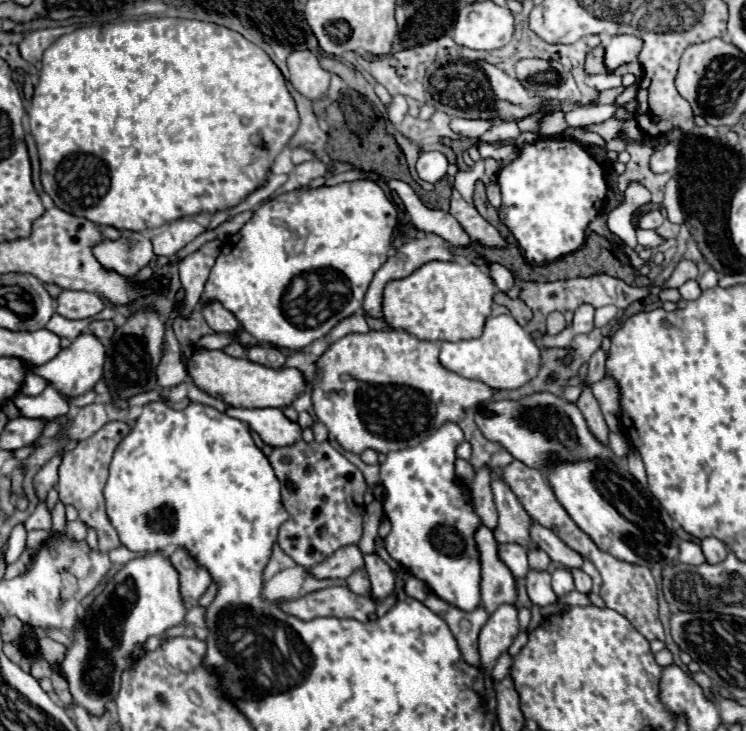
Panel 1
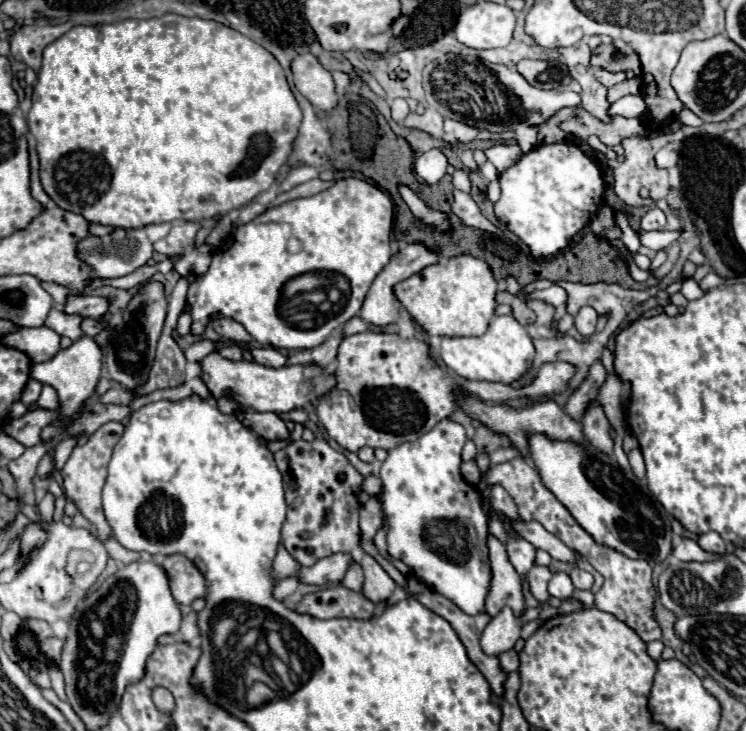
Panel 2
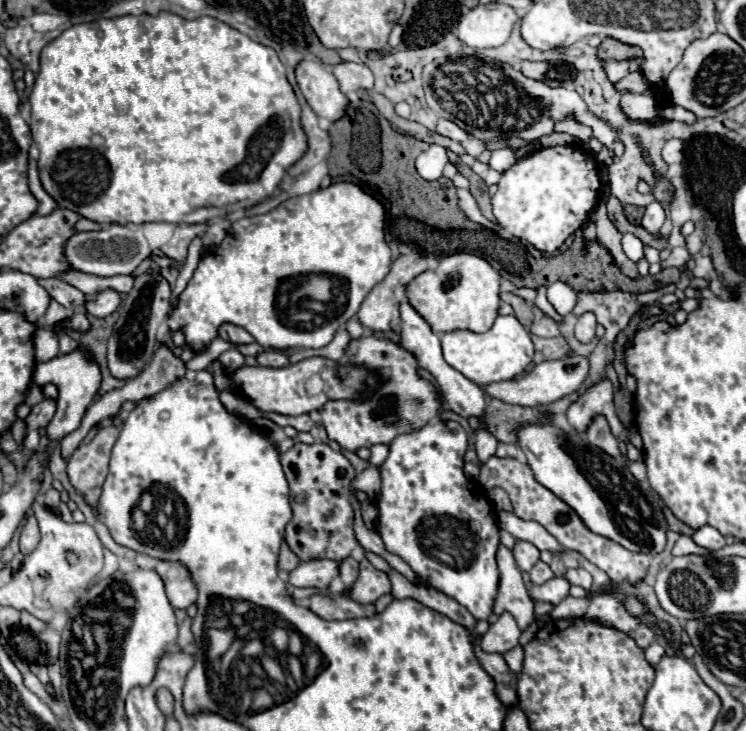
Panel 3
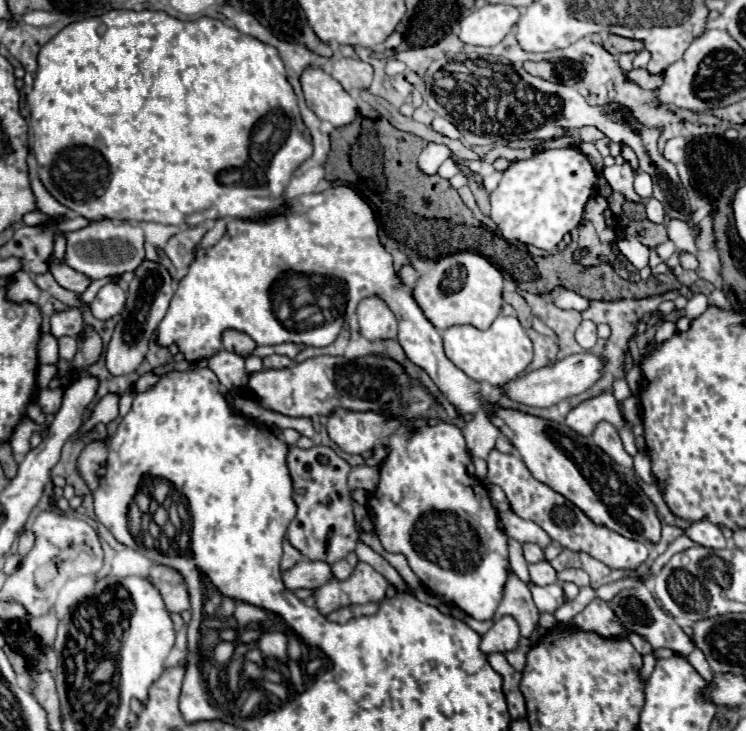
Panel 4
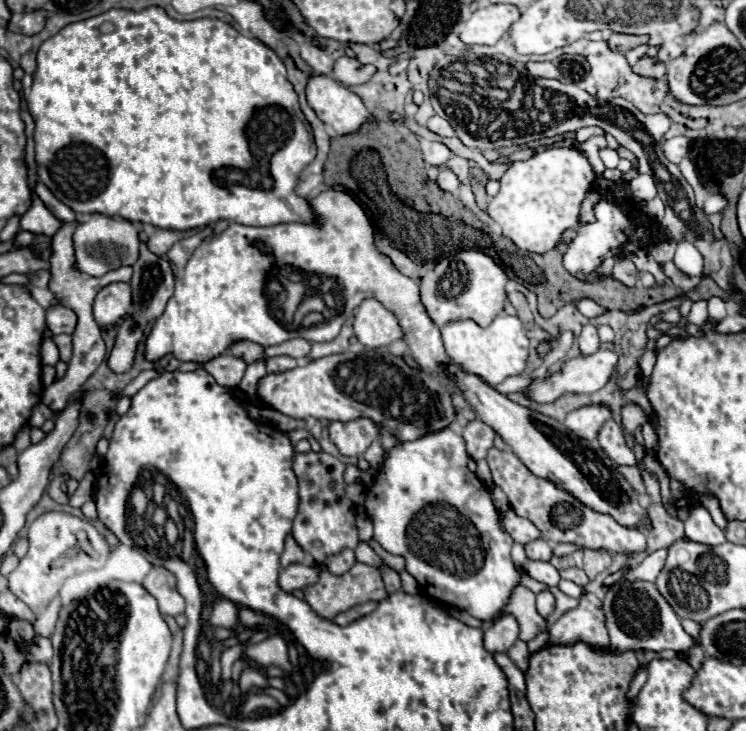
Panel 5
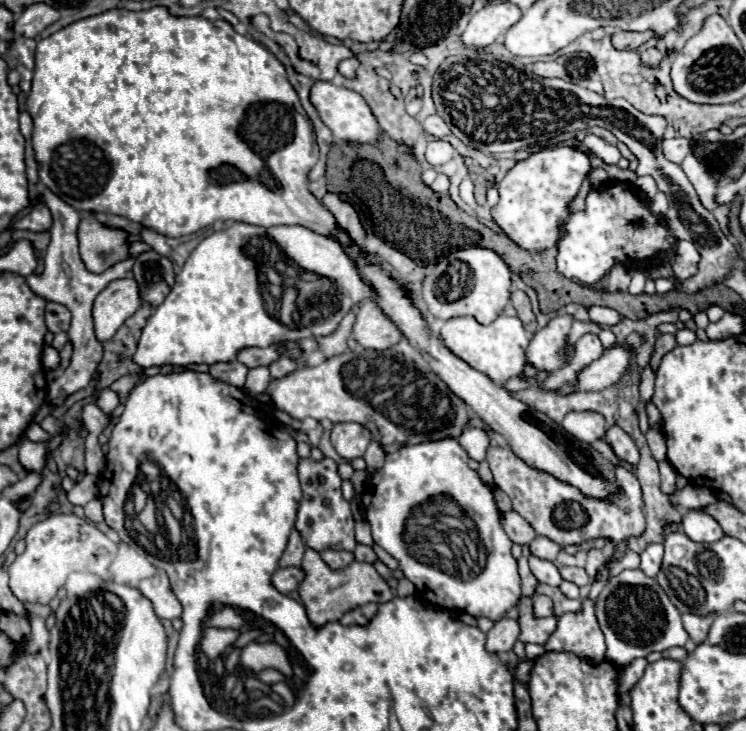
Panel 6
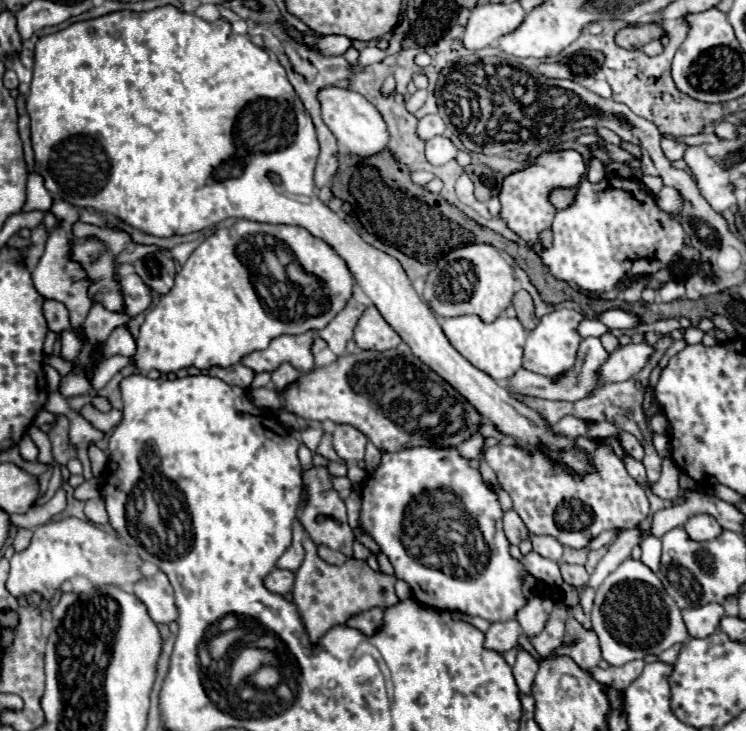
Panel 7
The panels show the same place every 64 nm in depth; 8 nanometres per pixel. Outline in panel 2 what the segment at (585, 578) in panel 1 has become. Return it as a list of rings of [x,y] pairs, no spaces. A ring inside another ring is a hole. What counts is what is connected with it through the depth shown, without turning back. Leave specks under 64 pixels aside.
[[[578,566],[576,568],[572,568],[570,572],[570,578],[572,578],[572,584],[576,586],[576,588],[582,588],[582,590],[590,590],[592,588],[592,574],[590,572],[584,572],[584,570],[580,570]]]

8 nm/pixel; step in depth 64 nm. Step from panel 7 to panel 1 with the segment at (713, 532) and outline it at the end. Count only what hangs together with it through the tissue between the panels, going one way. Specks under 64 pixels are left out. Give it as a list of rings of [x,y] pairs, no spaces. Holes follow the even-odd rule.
[[[704,538],[702,542],[700,542],[700,546],[702,546],[702,552],[704,552],[704,556],[706,556],[706,560],[710,562],[710,564],[718,564],[718,562],[722,562],[724,558],[726,558],[726,554],[728,554],[728,550],[726,550],[726,544],[724,542],[720,542],[718,538]]]

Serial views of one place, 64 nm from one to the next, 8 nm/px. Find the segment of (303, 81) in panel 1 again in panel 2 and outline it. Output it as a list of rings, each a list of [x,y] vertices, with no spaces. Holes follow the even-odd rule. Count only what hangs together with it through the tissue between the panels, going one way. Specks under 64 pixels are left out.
[[[300,54],[292,62],[292,74],[294,84],[300,90],[300,94],[318,110],[332,112],[338,104],[338,94],[334,90],[332,72],[326,70],[316,56],[312,54]]]

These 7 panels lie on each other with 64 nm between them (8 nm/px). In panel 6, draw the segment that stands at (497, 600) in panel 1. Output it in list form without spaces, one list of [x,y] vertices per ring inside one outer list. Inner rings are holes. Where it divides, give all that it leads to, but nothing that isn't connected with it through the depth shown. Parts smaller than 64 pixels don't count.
[[[522,596],[518,608],[520,608],[520,620],[518,622],[520,622],[520,630],[522,630],[520,640],[544,646],[558,626],[558,616],[552,614],[548,618],[536,620],[532,616],[532,598],[526,598],[526,596]]]

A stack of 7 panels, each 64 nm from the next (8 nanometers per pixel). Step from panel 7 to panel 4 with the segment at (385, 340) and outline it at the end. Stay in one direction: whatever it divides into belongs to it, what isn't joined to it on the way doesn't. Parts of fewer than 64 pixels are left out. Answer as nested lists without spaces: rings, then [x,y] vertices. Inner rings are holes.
[[[370,296],[358,304],[358,330],[370,342],[390,340],[398,334],[398,322],[392,310],[378,298]]]

